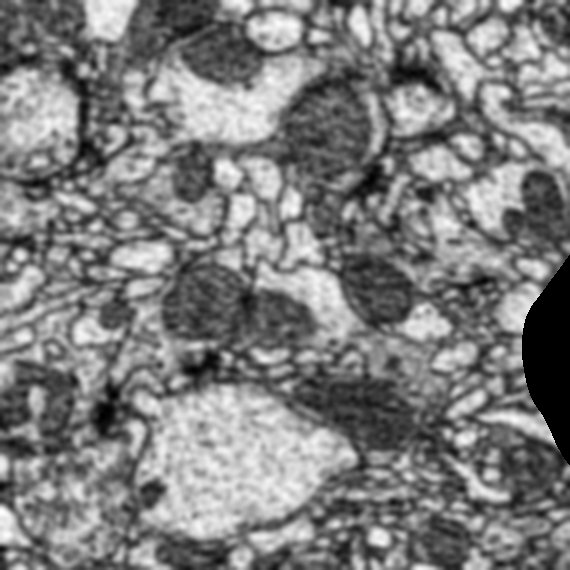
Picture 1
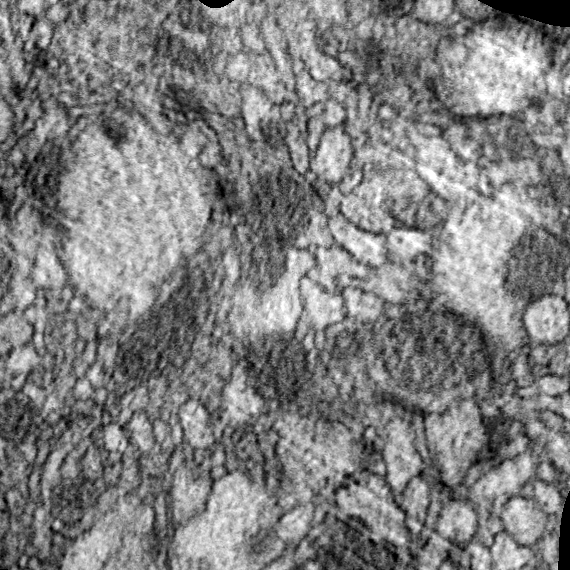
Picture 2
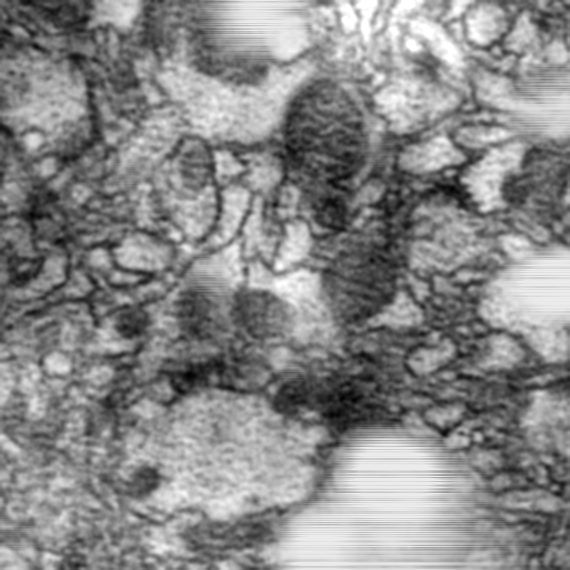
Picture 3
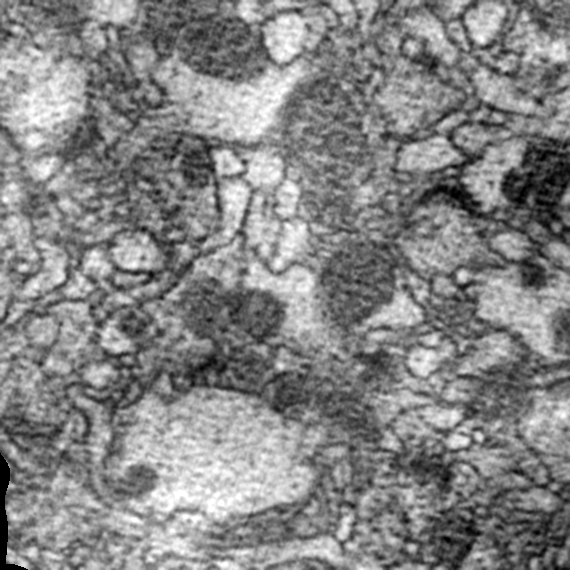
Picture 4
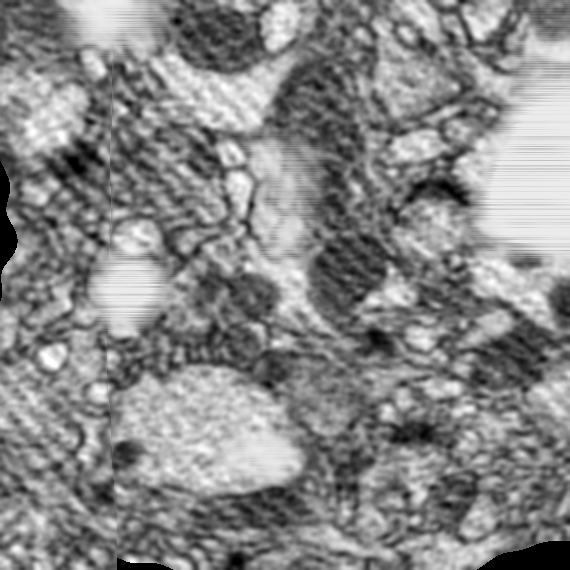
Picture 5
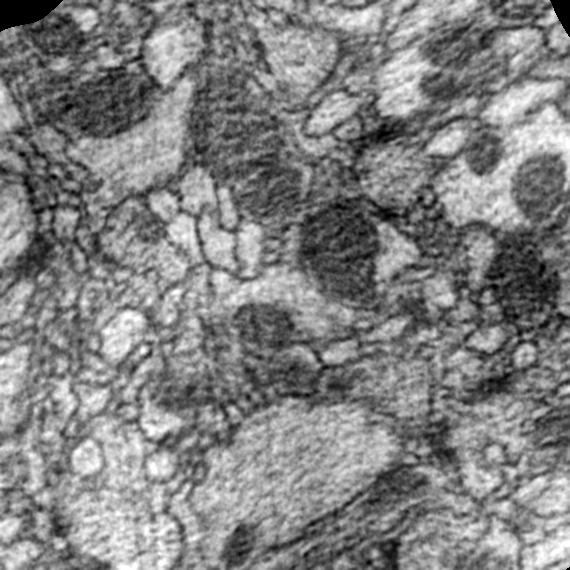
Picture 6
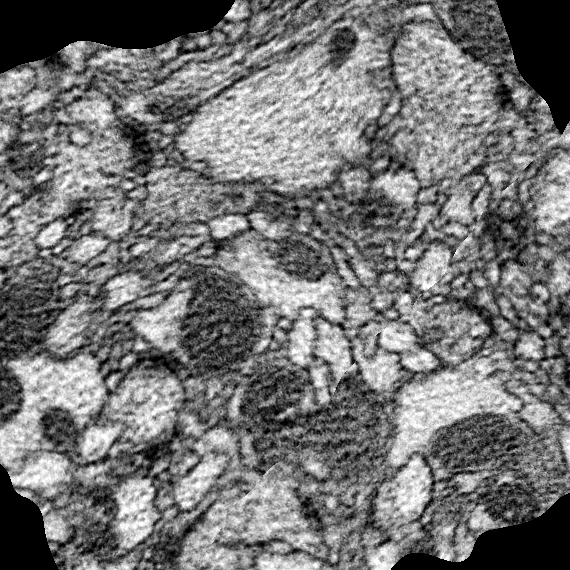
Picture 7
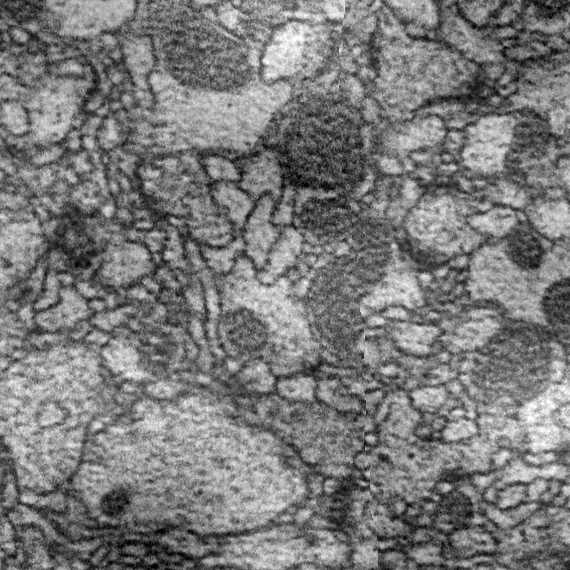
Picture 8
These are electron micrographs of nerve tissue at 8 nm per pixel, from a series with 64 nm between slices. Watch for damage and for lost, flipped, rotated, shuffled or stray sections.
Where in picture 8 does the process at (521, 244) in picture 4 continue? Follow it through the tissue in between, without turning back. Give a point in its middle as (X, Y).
(500, 221)

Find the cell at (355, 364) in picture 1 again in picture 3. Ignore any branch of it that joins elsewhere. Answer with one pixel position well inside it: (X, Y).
(349, 366)

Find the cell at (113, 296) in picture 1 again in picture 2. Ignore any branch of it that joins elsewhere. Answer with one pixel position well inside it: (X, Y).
(288, 111)

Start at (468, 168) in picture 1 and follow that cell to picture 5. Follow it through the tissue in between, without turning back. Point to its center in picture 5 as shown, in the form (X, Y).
(421, 146)

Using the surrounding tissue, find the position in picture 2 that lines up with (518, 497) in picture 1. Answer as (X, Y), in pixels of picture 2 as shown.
(48, 486)

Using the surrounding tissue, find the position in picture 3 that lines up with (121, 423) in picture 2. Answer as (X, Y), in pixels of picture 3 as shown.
(439, 434)

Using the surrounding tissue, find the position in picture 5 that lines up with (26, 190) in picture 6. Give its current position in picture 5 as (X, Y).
(89, 98)

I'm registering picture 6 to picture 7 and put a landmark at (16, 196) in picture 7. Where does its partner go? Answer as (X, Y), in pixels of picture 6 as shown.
(563, 392)

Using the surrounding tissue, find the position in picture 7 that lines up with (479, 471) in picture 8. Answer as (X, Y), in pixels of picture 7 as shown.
(18, 206)

